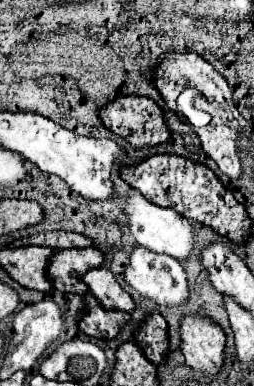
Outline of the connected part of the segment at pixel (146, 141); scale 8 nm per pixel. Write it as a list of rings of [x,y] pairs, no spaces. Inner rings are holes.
[[[136,95],[116,97],[114,101],[110,101],[108,105],[104,105],[100,109],[100,121],[104,123],[104,127],[108,131],[112,131],[114,135],[124,137],[134,149],[154,147],[154,145],[160,145],[160,143],[170,139],[170,131],[166,129],[164,115],[162,115],[160,107],[148,97],[136,97]]]

